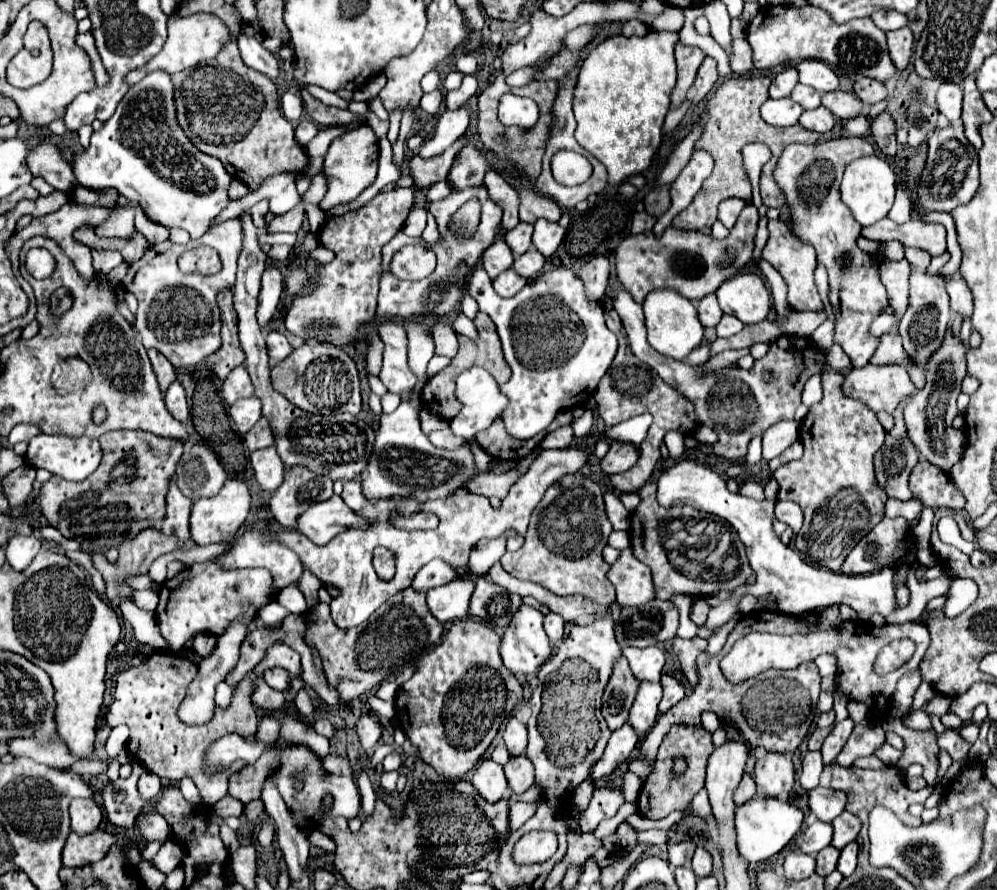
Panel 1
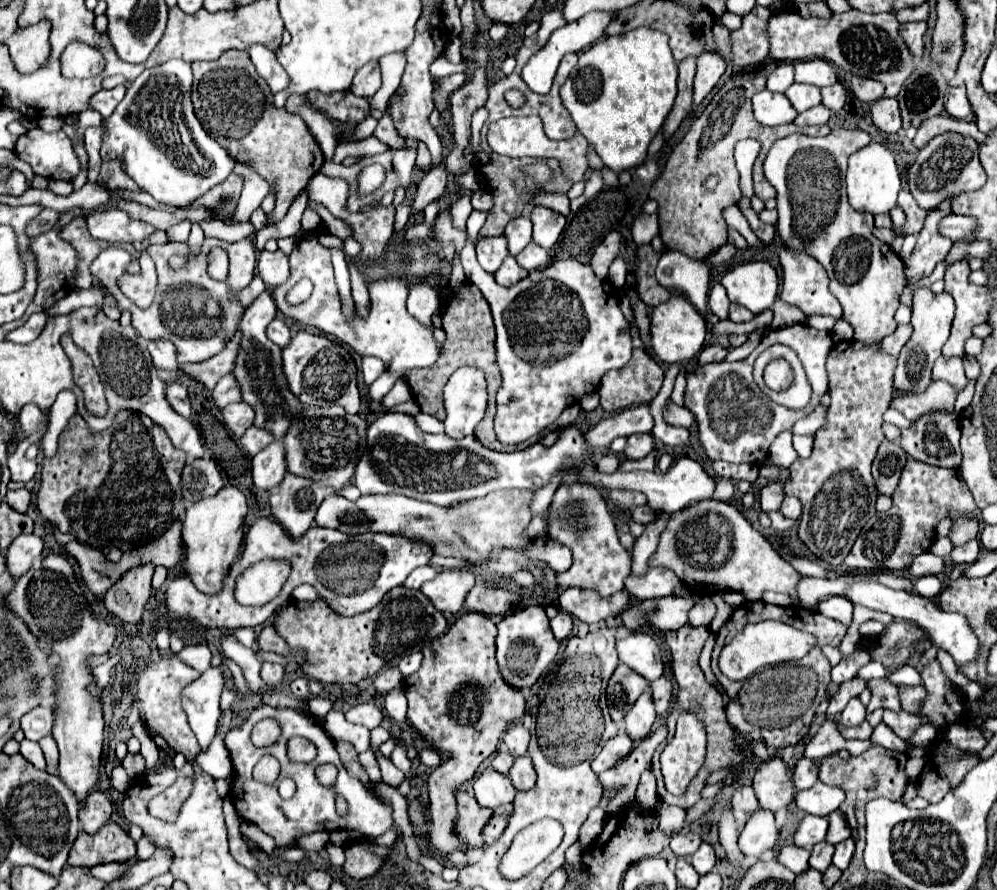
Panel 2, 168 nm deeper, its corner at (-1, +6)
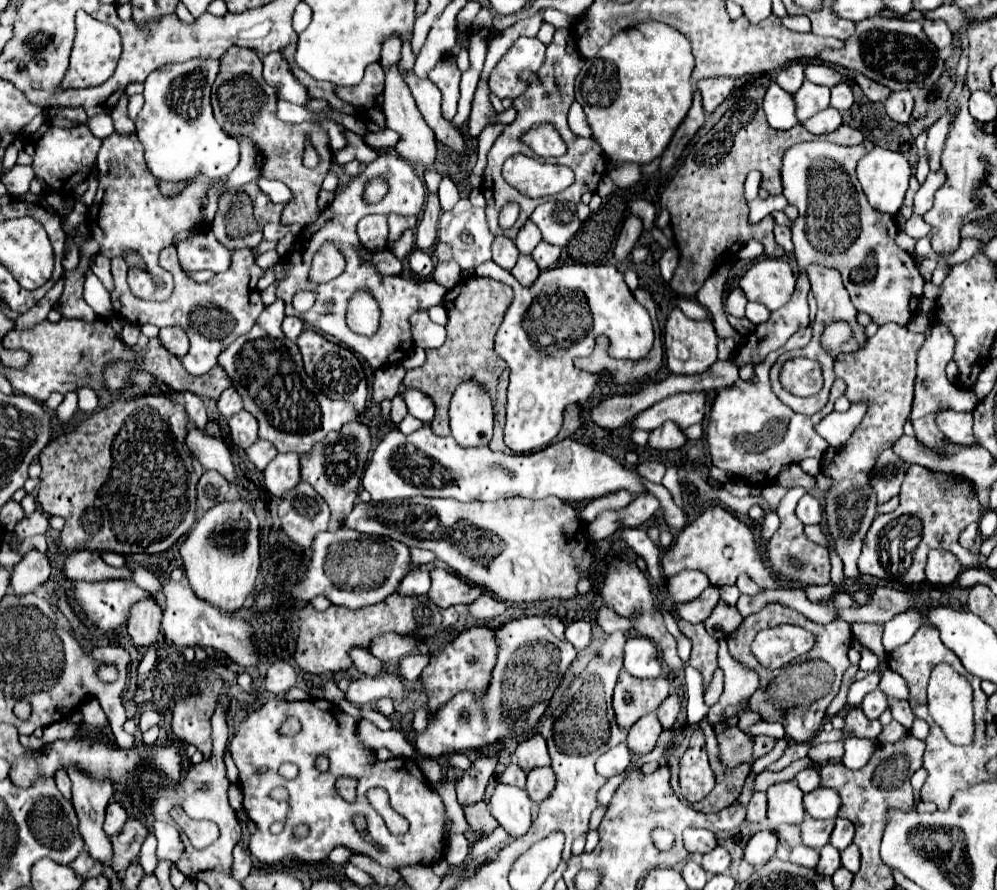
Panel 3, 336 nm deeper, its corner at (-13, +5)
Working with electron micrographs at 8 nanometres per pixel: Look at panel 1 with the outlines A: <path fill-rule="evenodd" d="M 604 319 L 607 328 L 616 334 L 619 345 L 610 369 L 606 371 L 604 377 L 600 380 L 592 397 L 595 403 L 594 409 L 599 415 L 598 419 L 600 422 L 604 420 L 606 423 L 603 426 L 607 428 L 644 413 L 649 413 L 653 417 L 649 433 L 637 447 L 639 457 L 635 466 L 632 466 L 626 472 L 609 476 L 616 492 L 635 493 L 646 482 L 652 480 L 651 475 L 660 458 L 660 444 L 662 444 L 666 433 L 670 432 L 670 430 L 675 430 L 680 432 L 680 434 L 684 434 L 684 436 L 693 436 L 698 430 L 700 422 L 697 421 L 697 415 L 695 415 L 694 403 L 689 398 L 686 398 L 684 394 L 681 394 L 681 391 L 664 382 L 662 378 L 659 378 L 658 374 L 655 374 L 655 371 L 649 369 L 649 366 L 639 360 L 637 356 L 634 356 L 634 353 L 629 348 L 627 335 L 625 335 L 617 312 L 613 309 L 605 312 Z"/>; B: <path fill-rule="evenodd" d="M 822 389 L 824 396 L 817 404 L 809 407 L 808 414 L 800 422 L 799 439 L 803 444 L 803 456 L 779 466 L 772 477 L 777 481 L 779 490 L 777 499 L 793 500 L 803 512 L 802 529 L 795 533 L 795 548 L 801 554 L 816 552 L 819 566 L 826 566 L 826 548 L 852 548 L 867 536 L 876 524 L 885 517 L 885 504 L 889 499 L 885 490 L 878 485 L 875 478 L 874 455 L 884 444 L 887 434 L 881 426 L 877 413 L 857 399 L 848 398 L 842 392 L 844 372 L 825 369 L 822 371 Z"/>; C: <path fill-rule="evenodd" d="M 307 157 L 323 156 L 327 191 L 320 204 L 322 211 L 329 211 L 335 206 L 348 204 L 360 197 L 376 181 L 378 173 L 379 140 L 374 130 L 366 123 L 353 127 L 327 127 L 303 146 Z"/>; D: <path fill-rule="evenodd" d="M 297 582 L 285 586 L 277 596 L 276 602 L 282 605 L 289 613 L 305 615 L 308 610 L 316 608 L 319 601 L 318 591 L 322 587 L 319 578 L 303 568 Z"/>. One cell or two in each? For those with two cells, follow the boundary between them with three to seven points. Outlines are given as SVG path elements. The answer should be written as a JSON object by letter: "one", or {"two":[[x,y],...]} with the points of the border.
{"A":"one","B":"one","C":{"two":[[348,128],[329,144],[325,156]]},"D":{"two":[[297,582],[297,588],[304,596],[308,609]]}}

